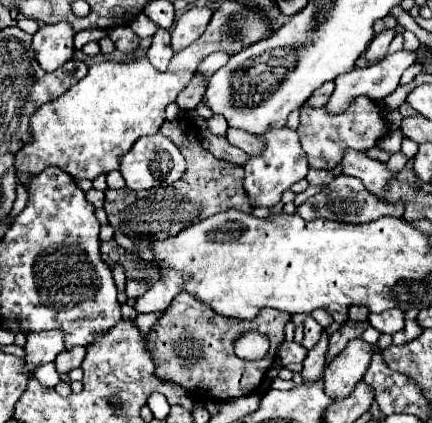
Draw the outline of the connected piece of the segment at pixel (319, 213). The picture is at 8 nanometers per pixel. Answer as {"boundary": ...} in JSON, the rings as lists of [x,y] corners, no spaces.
{"boundary":[[[339,175],[331,185],[323,187],[321,193],[317,193],[315,197],[311,197],[309,201],[305,201],[297,213],[311,221],[311,219],[333,219],[333,221],[341,221],[341,223],[369,223],[381,217],[403,217],[403,207],[395,207],[395,203],[383,203],[383,199],[371,195],[363,183],[355,177],[347,177],[347,175]]]}

